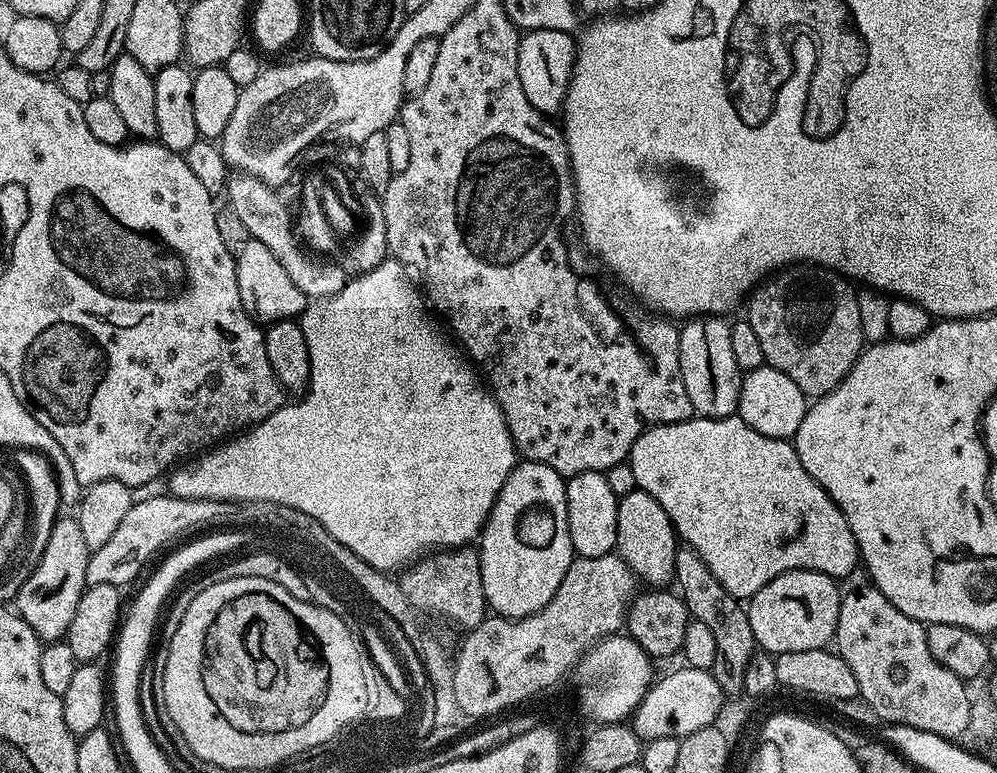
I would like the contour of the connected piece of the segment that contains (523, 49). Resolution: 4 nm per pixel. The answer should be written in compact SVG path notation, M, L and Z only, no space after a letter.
M533 28L525 31L518 46L518 79L522 82L522 91L534 110L545 114L559 113L564 106L564 99L568 97L568 83L572 77L572 67L576 64L576 50L578 44L573 33L549 28Z

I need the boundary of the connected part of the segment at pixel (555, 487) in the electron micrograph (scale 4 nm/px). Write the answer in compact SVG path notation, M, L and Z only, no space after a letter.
M520 462L512 469L496 496L484 530L478 537L484 598L495 615L521 620L523 616L542 610L542 606L554 598L554 590L558 590L562 578L566 578L566 570L570 570L574 553L566 518L565 483L565 477L558 475L550 466Z

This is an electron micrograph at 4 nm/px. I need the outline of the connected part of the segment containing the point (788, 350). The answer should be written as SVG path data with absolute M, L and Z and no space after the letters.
M789 266L783 269L782 274L777 275L775 279L768 278L757 284L746 300L746 305L748 304L746 318L750 322L750 326L754 326L755 334L760 339L765 365L769 368L782 370L782 374L786 374L786 378L791 378L794 386L798 386L798 390L802 390L805 397L819 398L830 394L830 390L837 388L842 382L842 378L846 378L846 374L852 369L854 362L866 347L866 341L862 334L862 317L858 314L858 298L856 294L857 289L845 277L837 276L829 268L817 268L815 266Z

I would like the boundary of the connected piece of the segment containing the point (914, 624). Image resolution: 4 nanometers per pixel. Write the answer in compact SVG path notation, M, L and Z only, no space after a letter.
M875 586L868 588L852 588L843 593L838 610L838 626L834 637L835 651L854 670L854 678L858 678L859 697L874 706L878 718L885 725L905 724L917 730L930 731L931 734L942 735L955 741L969 731L972 722L973 701L968 700L965 681L958 678L950 670L946 670L930 654L926 646L926 627L914 618L902 614L886 594L882 594Z

